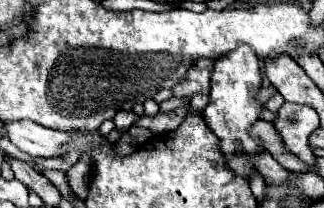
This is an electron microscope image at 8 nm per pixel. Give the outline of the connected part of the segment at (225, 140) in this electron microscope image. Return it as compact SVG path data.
M240 45L238 49L226 53L222 59L216 61L212 71L212 91L210 91L210 103L206 105L204 121L212 129L212 133L220 139L220 151L226 157L228 169L250 181L252 173L256 171L252 159L260 153L264 153L262 141L250 135L250 127L260 119L260 113L266 109L266 105L256 101L256 95L262 87L262 71L260 61L254 55L254 51L246 45Z

